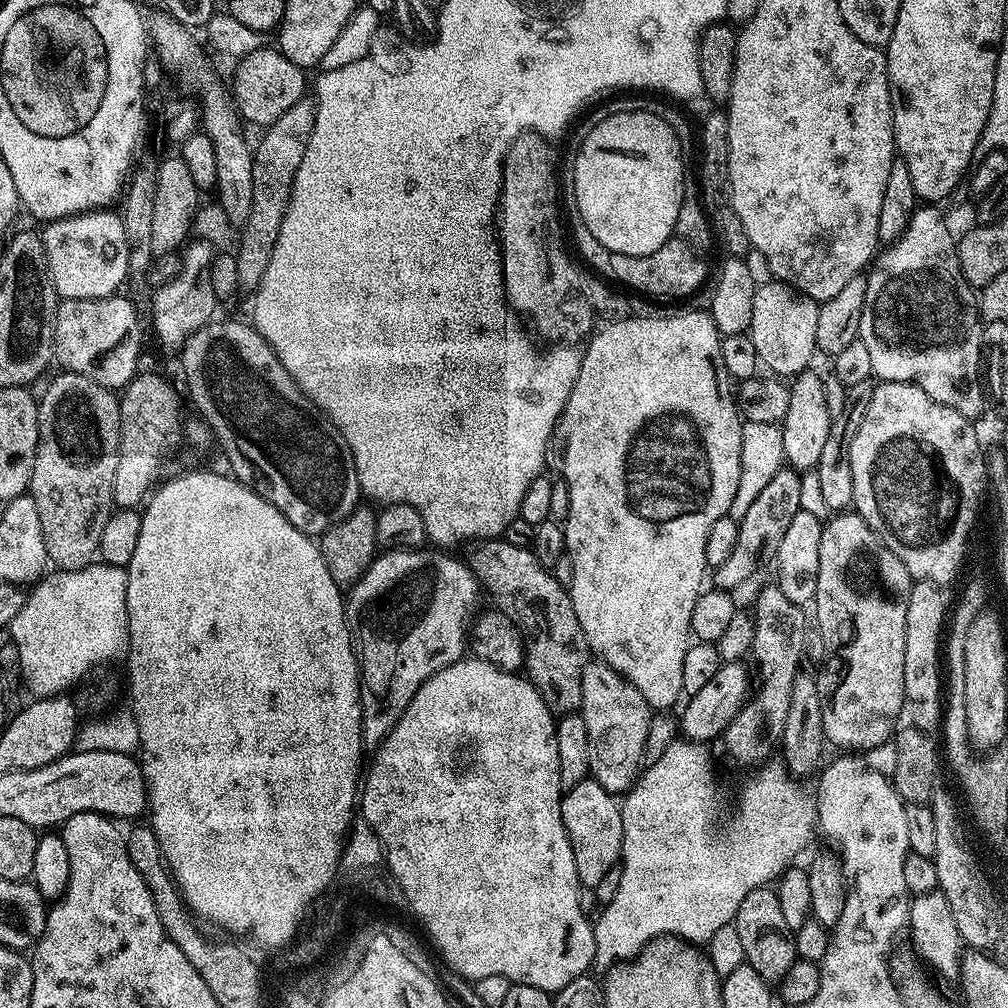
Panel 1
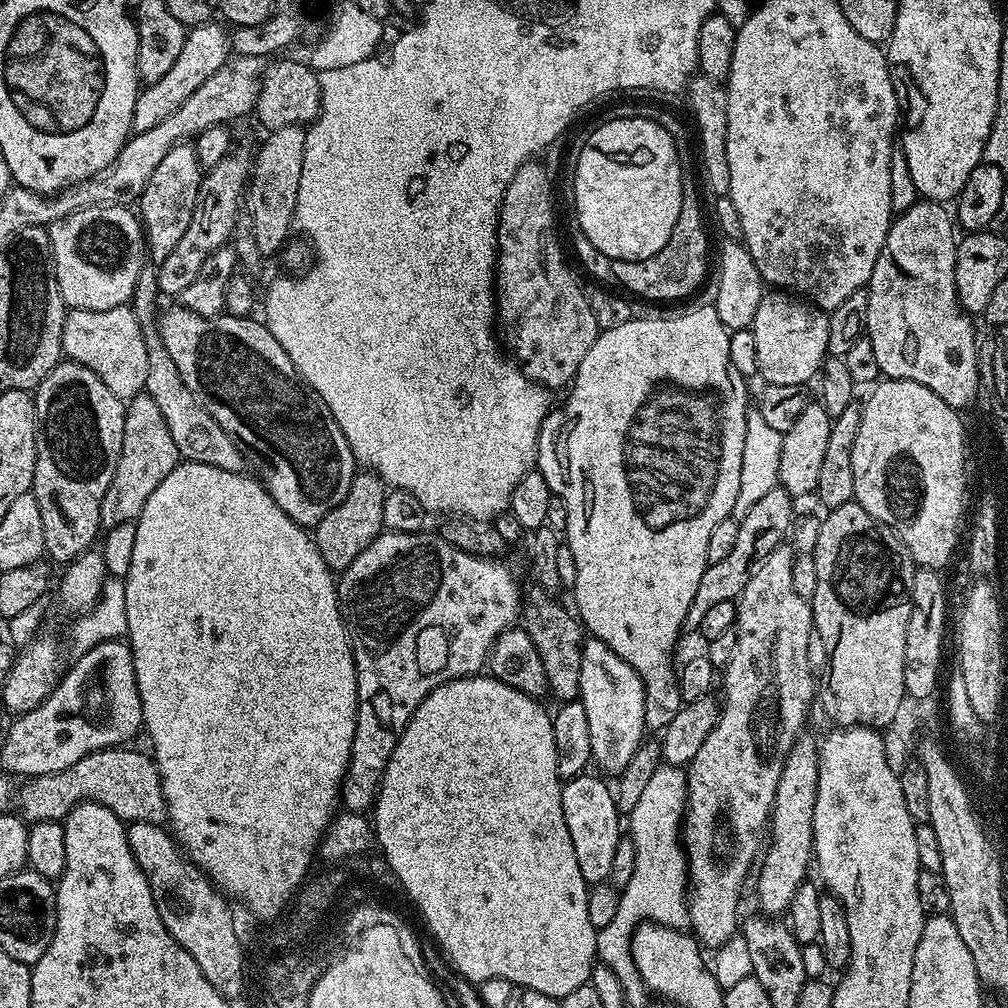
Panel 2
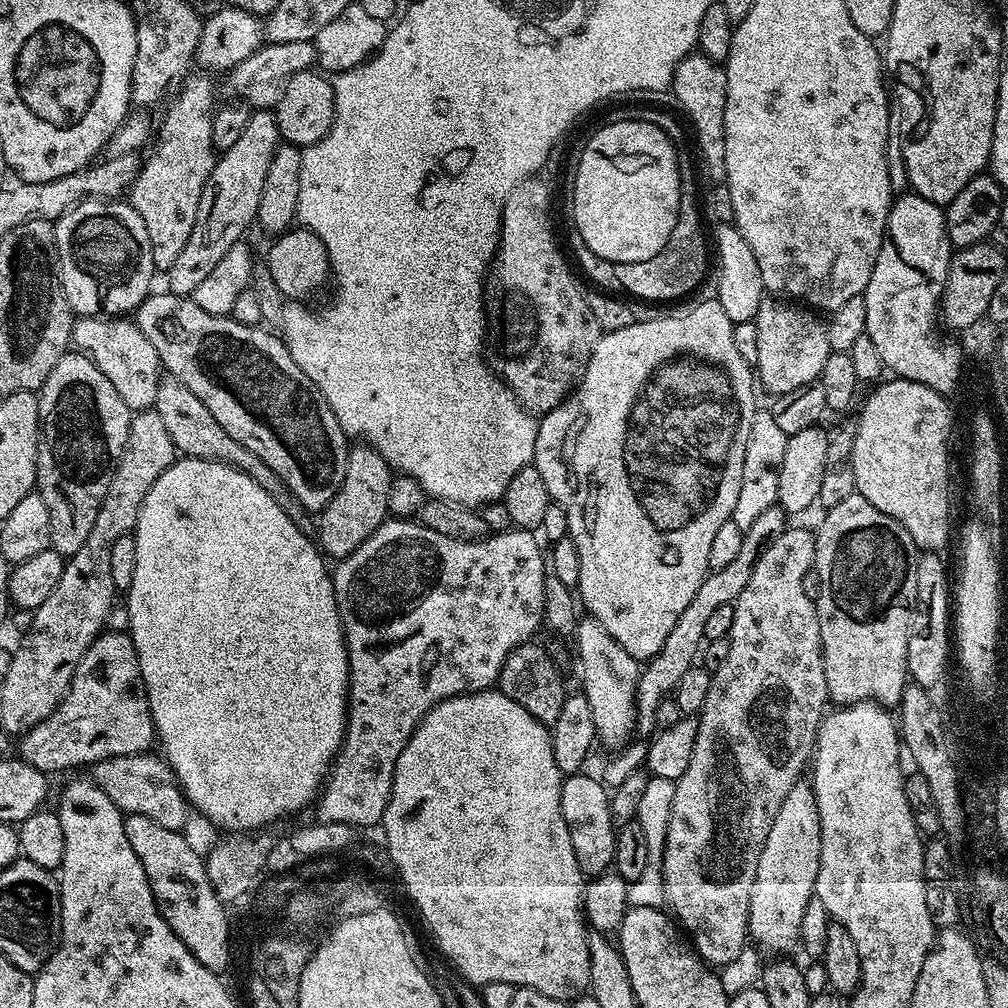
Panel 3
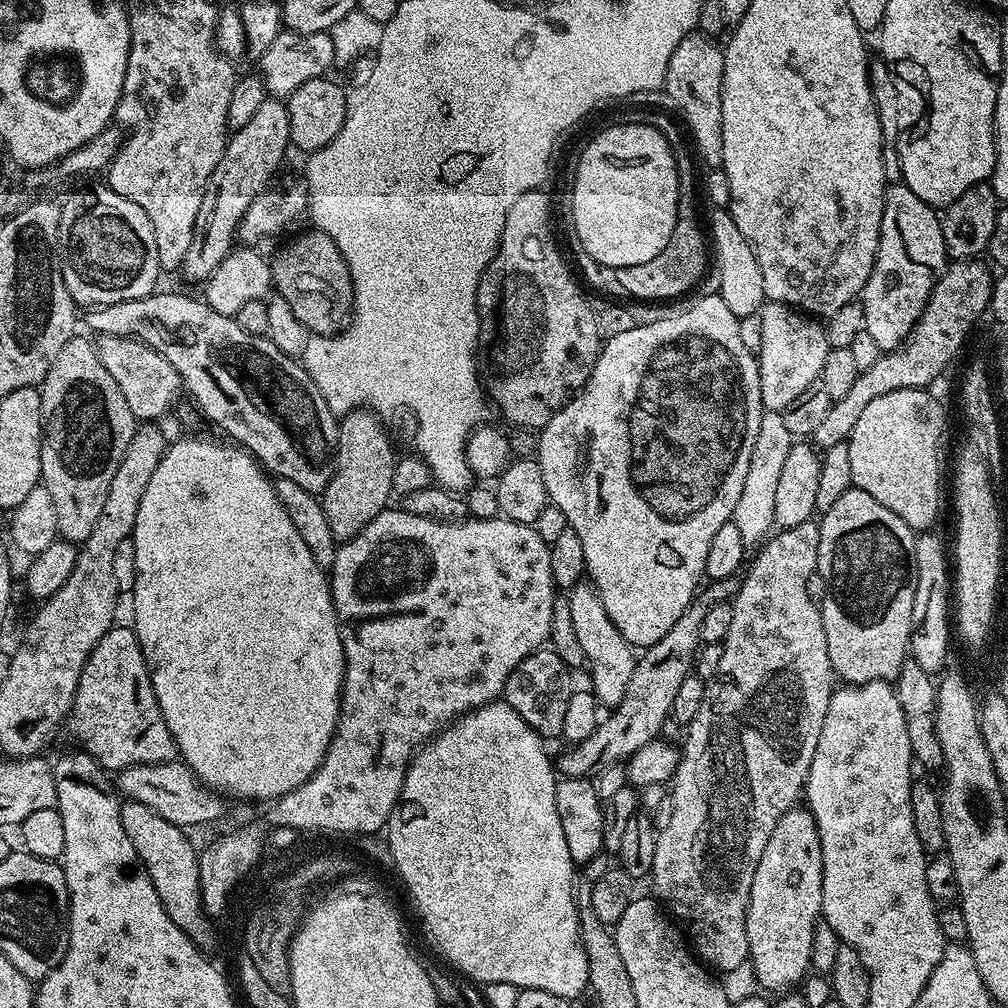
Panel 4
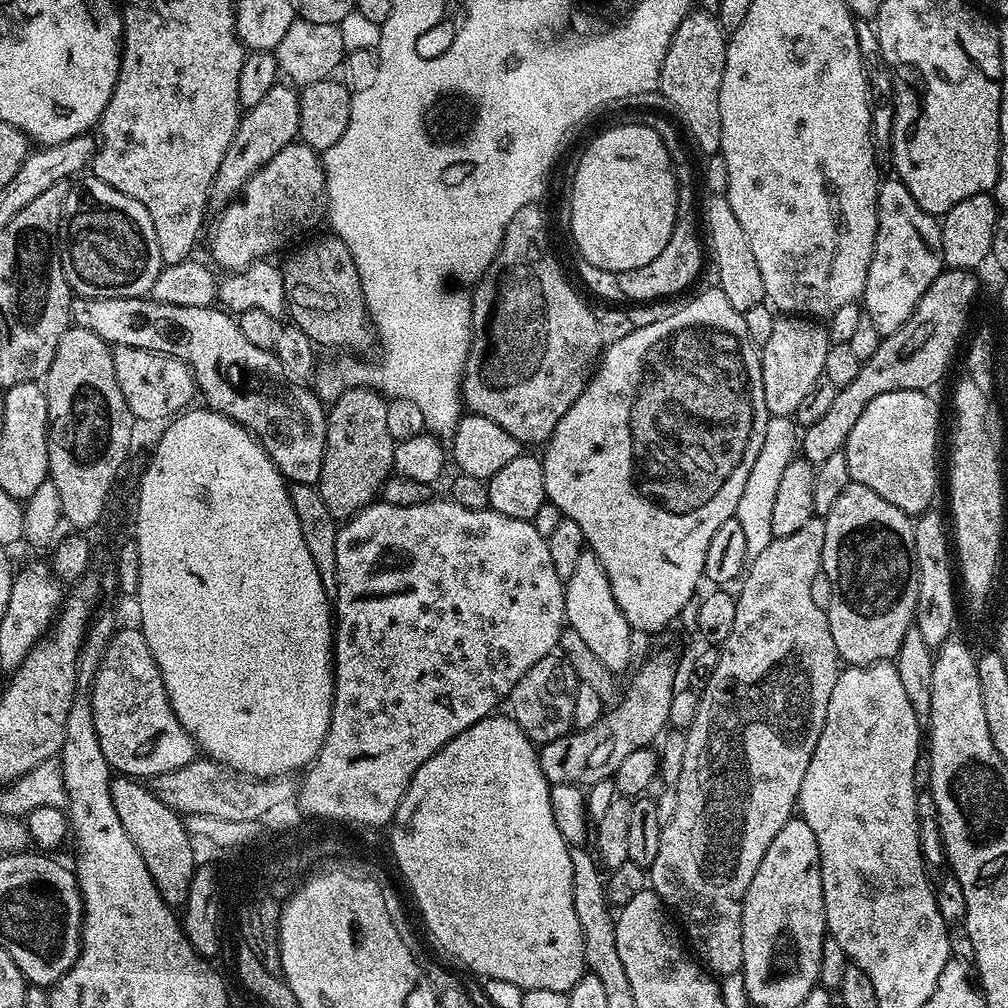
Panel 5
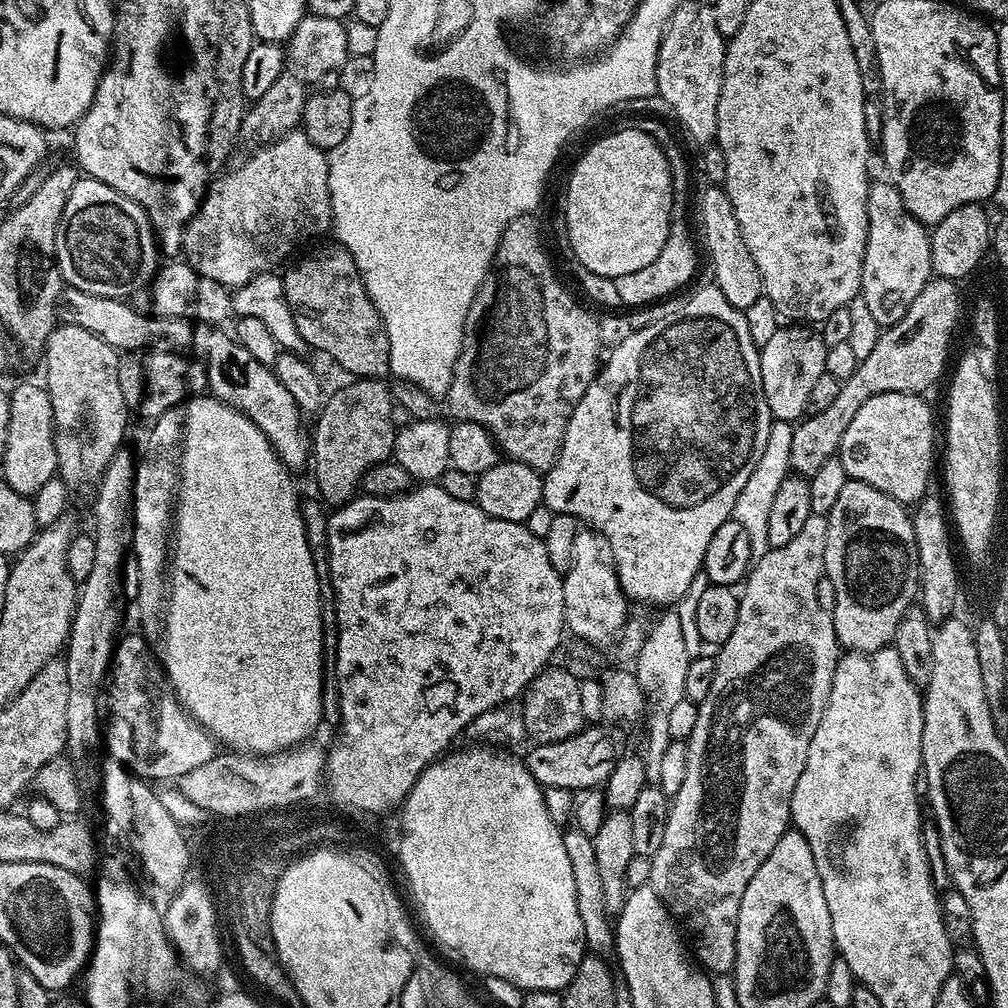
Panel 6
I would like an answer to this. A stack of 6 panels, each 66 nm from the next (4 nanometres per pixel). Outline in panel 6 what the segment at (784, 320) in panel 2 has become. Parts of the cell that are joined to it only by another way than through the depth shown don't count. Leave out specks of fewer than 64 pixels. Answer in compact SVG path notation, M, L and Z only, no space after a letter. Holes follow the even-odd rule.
M782 326L766 342L766 346L760 349L760 369L762 370L762 390L766 394L766 402L770 406L773 417L778 420L796 422L808 412L808 403L810 402L810 389L814 382L825 371L824 363L828 352L824 344L823 335L819 331L813 330L808 326Z

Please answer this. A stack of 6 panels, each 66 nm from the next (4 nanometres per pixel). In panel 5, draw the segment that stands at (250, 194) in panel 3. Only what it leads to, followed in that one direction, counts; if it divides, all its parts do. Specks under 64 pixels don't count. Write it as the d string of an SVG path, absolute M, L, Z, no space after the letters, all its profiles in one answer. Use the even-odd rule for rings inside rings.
M277 82L270 90L270 94L265 94L262 102L258 102L241 115L234 138L222 158L222 166L218 166L218 174L214 174L212 179L212 185L208 191L209 209L222 210L232 203L246 186L249 178L262 166L266 166L266 162L270 162L270 158L274 158L278 150L293 143L299 134L299 91L291 83Z

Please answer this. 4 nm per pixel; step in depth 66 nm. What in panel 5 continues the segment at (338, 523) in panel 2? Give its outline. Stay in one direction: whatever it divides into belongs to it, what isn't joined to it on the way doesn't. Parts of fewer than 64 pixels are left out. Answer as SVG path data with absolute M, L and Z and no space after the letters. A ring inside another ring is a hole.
M348 388L337 400L331 401L327 409L326 454L318 489L326 508L337 522L352 519L377 499L380 487L393 475L394 450L398 443L392 437L392 428L388 425L389 401L374 388Z

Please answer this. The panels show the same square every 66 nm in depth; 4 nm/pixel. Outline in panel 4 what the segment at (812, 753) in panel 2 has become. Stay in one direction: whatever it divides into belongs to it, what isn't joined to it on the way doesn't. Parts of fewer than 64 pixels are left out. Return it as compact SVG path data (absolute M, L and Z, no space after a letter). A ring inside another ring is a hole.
M797 806L782 814L782 818L778 818L778 826L774 826L774 834L770 834L766 850L762 850L758 870L754 870L754 882L750 886L750 898L746 910L748 958L756 975L757 985L765 993L783 994L795 989L809 975L812 967L810 946L814 946L814 926L817 920L821 919L821 906L822 842L816 819L807 807Z

